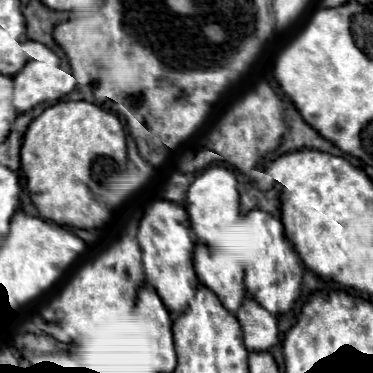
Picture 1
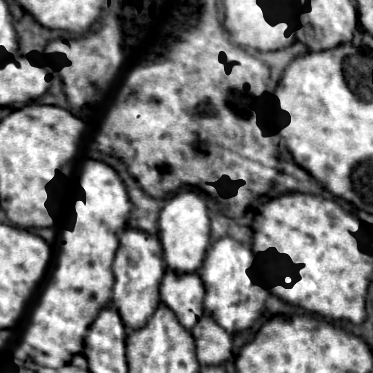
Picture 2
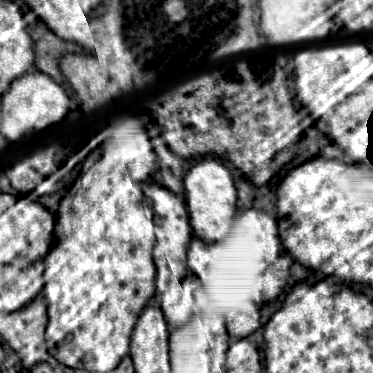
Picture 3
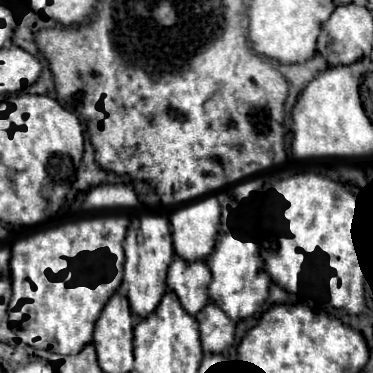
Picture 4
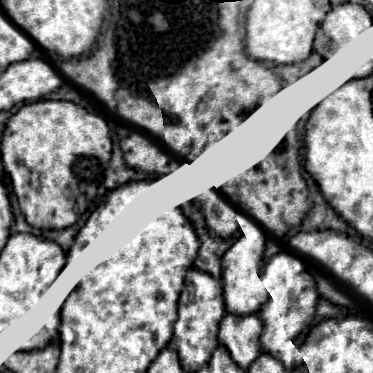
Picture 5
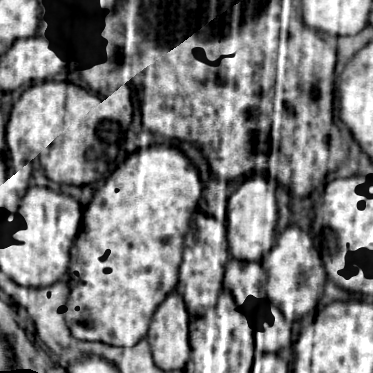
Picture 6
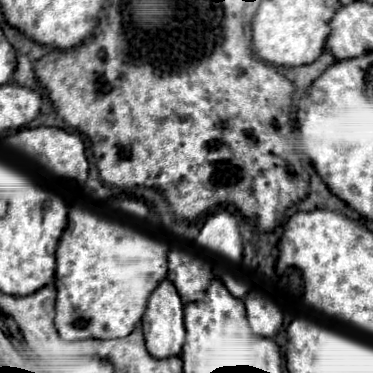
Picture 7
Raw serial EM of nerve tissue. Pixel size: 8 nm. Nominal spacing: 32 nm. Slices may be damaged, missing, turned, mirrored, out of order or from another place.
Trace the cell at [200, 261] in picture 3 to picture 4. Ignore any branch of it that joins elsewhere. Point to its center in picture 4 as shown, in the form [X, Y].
[190, 281]

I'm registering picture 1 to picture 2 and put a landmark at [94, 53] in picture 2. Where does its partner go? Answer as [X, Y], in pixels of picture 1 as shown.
[97, 31]

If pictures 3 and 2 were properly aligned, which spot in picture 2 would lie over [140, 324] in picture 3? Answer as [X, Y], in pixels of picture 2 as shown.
[95, 326]

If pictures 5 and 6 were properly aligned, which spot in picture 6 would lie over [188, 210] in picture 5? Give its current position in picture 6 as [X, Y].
[191, 152]

